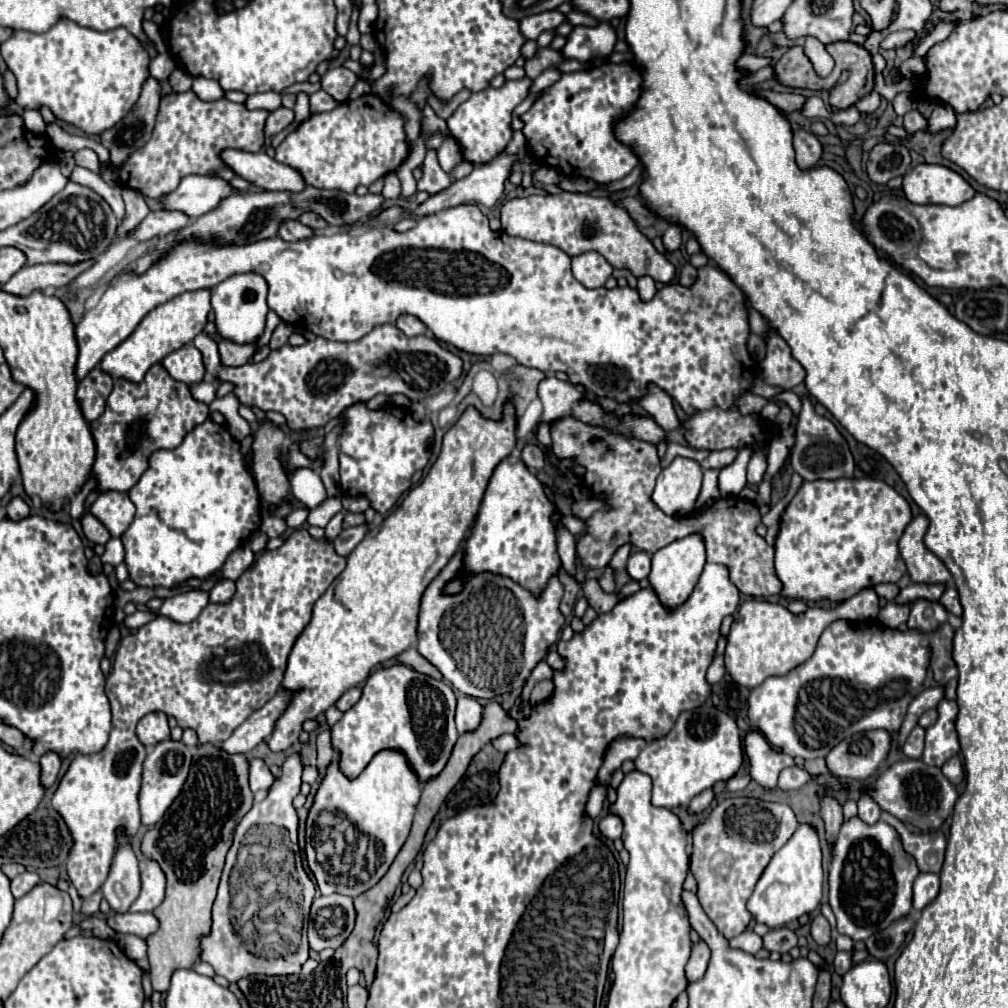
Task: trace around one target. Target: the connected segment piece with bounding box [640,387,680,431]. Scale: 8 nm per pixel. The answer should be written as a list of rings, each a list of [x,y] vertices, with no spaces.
[[[650,387],[650,395],[646,395],[640,405],[664,431],[676,431],[680,427],[680,419],[676,415],[672,399],[664,391],[658,391],[658,387]]]

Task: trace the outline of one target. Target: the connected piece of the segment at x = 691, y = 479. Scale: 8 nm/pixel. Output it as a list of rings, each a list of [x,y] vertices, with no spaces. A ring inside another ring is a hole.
[[[676,457],[666,467],[652,493],[652,503],[670,517],[684,517],[692,513],[694,501],[702,485],[702,467],[694,459]]]

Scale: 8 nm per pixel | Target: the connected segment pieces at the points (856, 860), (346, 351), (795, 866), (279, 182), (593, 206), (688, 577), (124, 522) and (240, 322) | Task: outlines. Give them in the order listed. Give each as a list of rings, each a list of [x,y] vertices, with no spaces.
[[[858,817],[842,825],[830,861],[830,907],[836,915],[836,929],[852,941],[866,941],[880,929],[910,915],[912,885],[918,875],[916,861],[904,853],[894,827],[884,821],[868,827]]]
[[[396,325],[374,327],[370,335],[352,343],[338,343],[324,337],[316,337],[300,347],[286,343],[270,351],[264,361],[240,367],[224,365],[218,355],[218,343],[206,333],[196,335],[192,345],[202,353],[208,377],[234,385],[232,393],[240,405],[282,413],[288,427],[296,433],[326,427],[352,403],[368,401],[378,393],[402,393],[412,401],[432,397],[462,373],[462,359],[442,349],[434,337],[420,335],[410,339]]]
[[[802,823],[788,839],[788,843],[774,853],[764,873],[760,875],[752,897],[748,899],[748,911],[758,923],[766,923],[770,929],[784,927],[804,913],[812,913],[822,899],[824,869],[822,869],[822,847],[816,827]]]
[[[224,151],[222,161],[234,169],[240,177],[248,179],[256,187],[266,191],[290,191],[300,193],[306,189],[306,181],[300,171],[278,163],[276,159],[268,157],[264,151],[260,153],[244,153],[244,151]]]
[[[556,193],[556,195],[528,195],[504,201],[500,207],[500,223],[502,231],[562,249],[564,253],[580,255],[586,251],[596,251],[616,269],[630,269],[636,277],[650,275],[656,281],[668,283],[674,279],[674,265],[666,259],[666,255],[658,253],[650,239],[646,239],[628,213],[614,205],[608,197],[588,197],[582,193]]]
[[[692,533],[682,539],[676,539],[670,545],[658,549],[652,557],[654,557],[652,571],[650,571],[648,579],[650,579],[650,585],[654,587],[656,595],[662,599],[662,603],[666,607],[676,607],[678,603],[684,603],[688,599],[690,591],[694,589],[694,585],[702,573],[702,567],[706,563],[706,545],[704,545],[702,535]]]
[[[102,491],[98,499],[88,507],[88,511],[106,525],[112,537],[120,537],[134,519],[132,501],[126,493],[120,491]]]
[[[234,273],[218,287],[212,289],[212,311],[216,313],[216,327],[218,333],[234,343],[252,343],[264,333],[266,323],[266,295],[268,295],[268,283],[258,273]]]

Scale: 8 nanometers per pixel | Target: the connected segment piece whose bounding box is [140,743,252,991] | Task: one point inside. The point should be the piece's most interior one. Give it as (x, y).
(189, 843)

